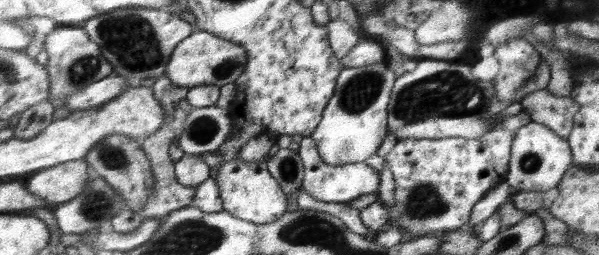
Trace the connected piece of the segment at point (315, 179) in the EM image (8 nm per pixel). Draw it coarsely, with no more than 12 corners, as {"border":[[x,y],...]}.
{"border":[[302,139],[301,189],[349,202],[377,193],[381,173],[364,162],[330,166]]}

